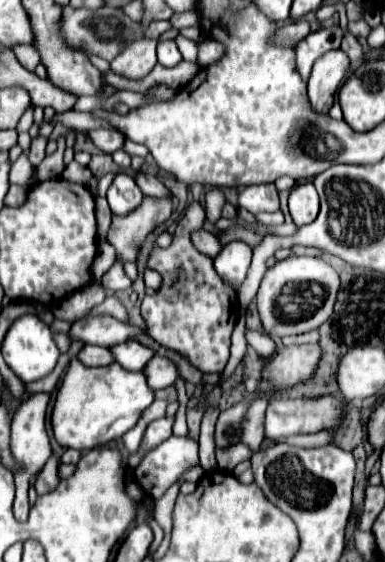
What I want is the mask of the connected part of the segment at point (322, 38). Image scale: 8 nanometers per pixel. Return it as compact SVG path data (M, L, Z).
M333 25L333 27L323 27L319 31L311 31L305 39L301 39L297 43L297 47L295 47L297 71L303 81L309 79L311 67L321 55L325 55L331 49L341 47L343 35L345 35L345 31L339 25Z

